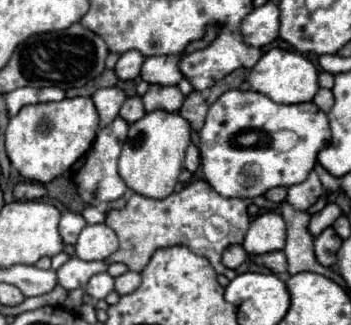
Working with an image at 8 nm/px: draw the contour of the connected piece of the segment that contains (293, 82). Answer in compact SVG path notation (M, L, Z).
M269 49L257 61L257 65L249 71L249 85L251 91L263 93L275 103L305 103L315 97L319 91L317 83L317 69L315 65L305 59L301 53L285 51L285 49Z

